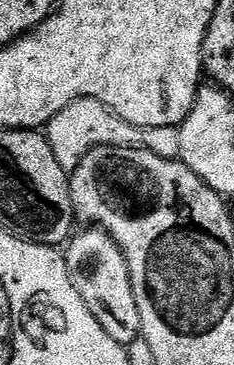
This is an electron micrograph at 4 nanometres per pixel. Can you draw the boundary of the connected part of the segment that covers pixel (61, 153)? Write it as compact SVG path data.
M94 98L75 100L70 102L70 106L66 106L66 110L58 110L58 114L54 114L54 118L50 118L50 122L46 125L46 135L50 142L50 150L54 150L54 158L58 158L58 166L62 166L62 170L69 174L76 169L78 162L82 162L82 158L86 158L90 150L98 146L135 148L143 145L154 154L158 154L158 158L167 160L177 159L180 155L179 128L158 126L141 131Z

